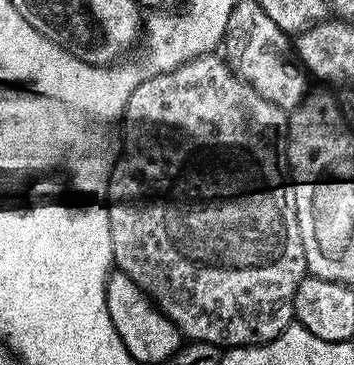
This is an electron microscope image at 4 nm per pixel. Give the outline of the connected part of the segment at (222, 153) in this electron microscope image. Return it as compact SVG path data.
M217 53L201 54L172 68L172 72L150 74L135 88L132 96L128 96L120 123L120 153L110 169L104 205L108 212L108 228L112 232L114 266L124 271L150 297L151 302L174 321L187 339L210 342L219 348L260 346L278 338L294 322L294 293L308 271L290 172L288 114L272 104L272 100L264 100L250 82L235 74L225 57Z

